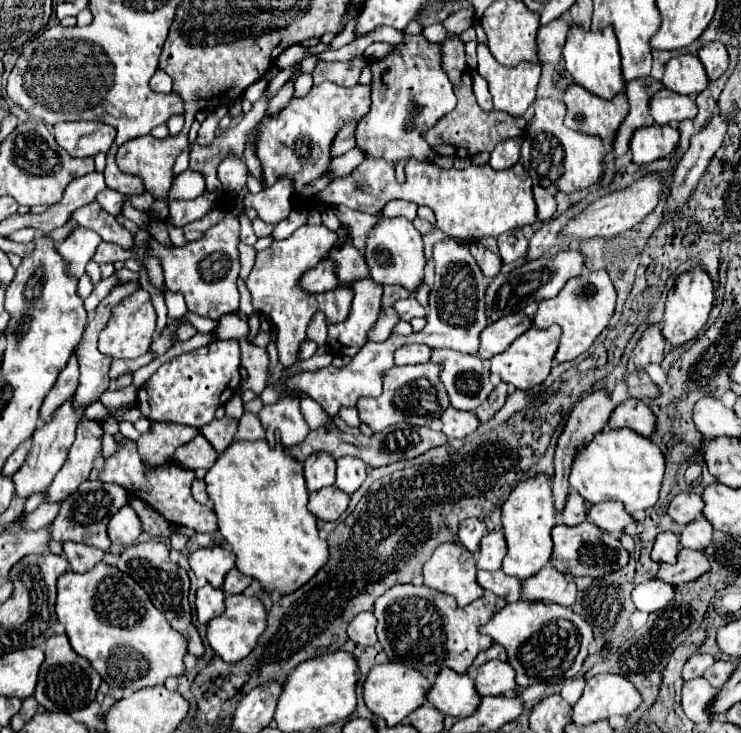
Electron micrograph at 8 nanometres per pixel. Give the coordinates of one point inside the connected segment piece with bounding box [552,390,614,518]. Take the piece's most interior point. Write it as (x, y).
(588, 418)

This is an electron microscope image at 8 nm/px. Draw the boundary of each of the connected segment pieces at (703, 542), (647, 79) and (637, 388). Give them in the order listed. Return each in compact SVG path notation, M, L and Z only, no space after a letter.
M694 520L690 522L680 534L680 546L692 550L704 550L712 542L712 524L708 520Z
M644 76L644 78L636 78L630 80L626 84L626 96L630 100L630 112L626 116L626 120L622 122L618 136L614 140L614 150L616 150L616 158L626 154L632 134L638 128L644 126L652 126L654 118L650 116L650 98L662 88L664 84L652 76Z
M632 372L626 376L626 382L628 382L628 390L630 390L632 398L650 400L660 394L658 386L648 378L646 372Z

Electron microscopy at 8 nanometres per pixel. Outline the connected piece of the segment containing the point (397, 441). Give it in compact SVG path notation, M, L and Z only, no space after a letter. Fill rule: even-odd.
M392 424L390 428L386 428L384 432L378 432L374 434L372 438L364 436L364 434L358 434L358 436L352 436L352 434L344 434L340 432L336 426L330 426L328 430L326 428L320 428L320 430L314 430L306 436L306 440L294 448L288 450L288 454L298 460L300 464L314 452L330 452L334 458L342 458L342 456L354 456L354 458L360 458L364 460L366 464L370 464L372 468L376 466L386 466L386 464L394 464L398 460L408 460L408 458L416 458L432 448L438 448L438 446L444 446L448 442L448 438L444 436L444 432L434 432L430 430L428 426L412 426L412 424Z

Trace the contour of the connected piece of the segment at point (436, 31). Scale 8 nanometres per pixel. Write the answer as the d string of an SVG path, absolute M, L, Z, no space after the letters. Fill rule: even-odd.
M440 23L424 27L422 30L422 35L429 42L432 42L432 43L440 43L448 37L448 34L444 26Z

